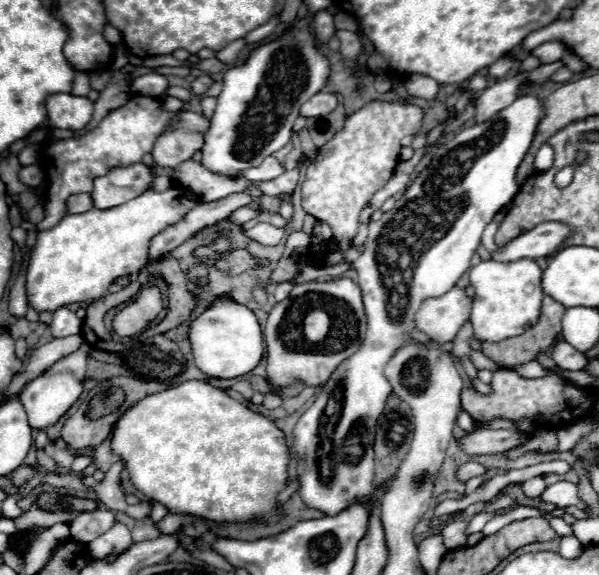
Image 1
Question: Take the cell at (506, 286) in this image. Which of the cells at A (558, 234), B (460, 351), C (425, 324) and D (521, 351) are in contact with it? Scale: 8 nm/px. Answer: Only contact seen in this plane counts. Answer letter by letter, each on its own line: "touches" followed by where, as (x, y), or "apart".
A: touches (512, 260)
B: touches (472, 327)
C: touches (470, 310)
D: touches (522, 332)

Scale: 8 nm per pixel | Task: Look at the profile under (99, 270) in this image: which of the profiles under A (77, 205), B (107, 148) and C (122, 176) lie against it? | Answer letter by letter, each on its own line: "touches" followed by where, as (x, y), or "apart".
A: touches (80, 212)
B: touches (53, 226)
C: touches (123, 203)

